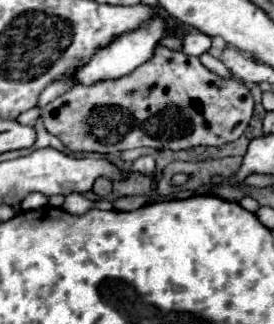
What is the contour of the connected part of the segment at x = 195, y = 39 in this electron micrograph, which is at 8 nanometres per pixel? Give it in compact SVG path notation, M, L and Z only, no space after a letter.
M189 33L183 37L183 53L187 55L203 55L211 49L211 37L205 33Z

